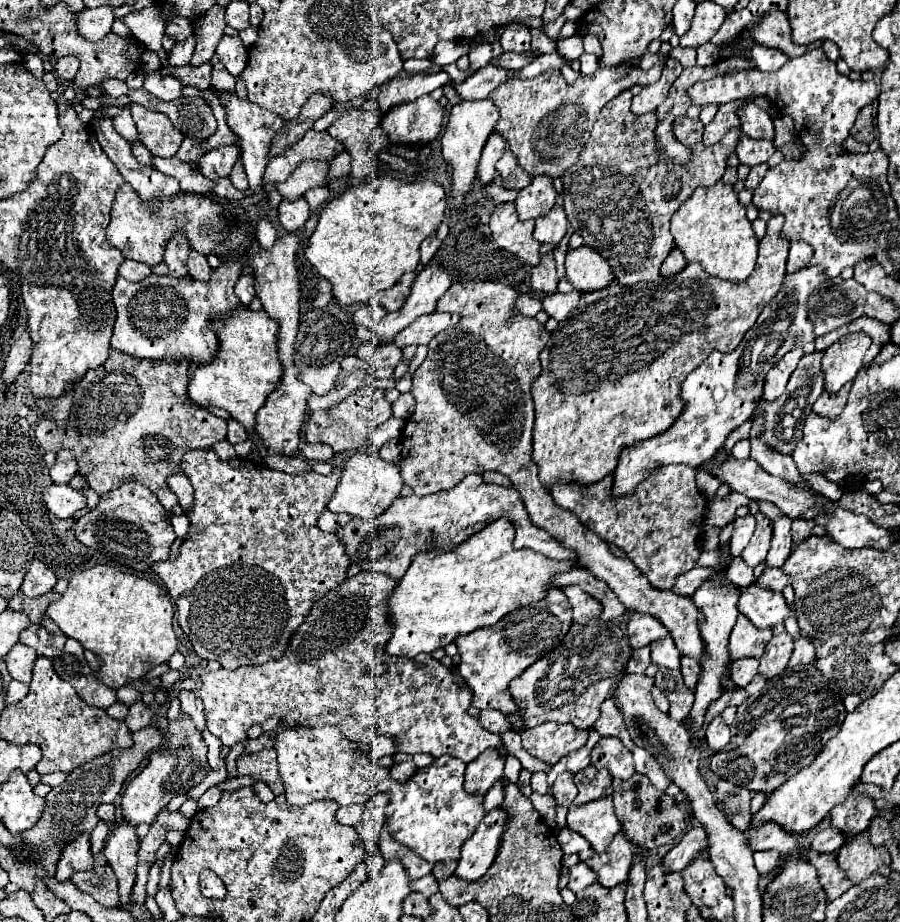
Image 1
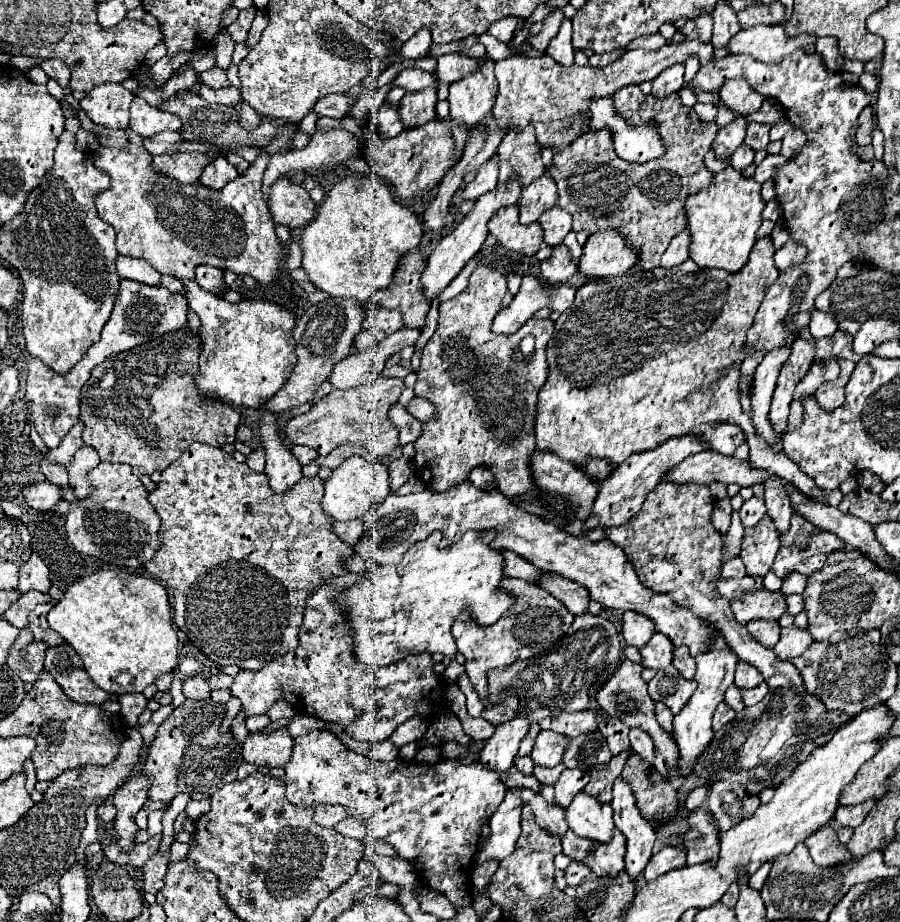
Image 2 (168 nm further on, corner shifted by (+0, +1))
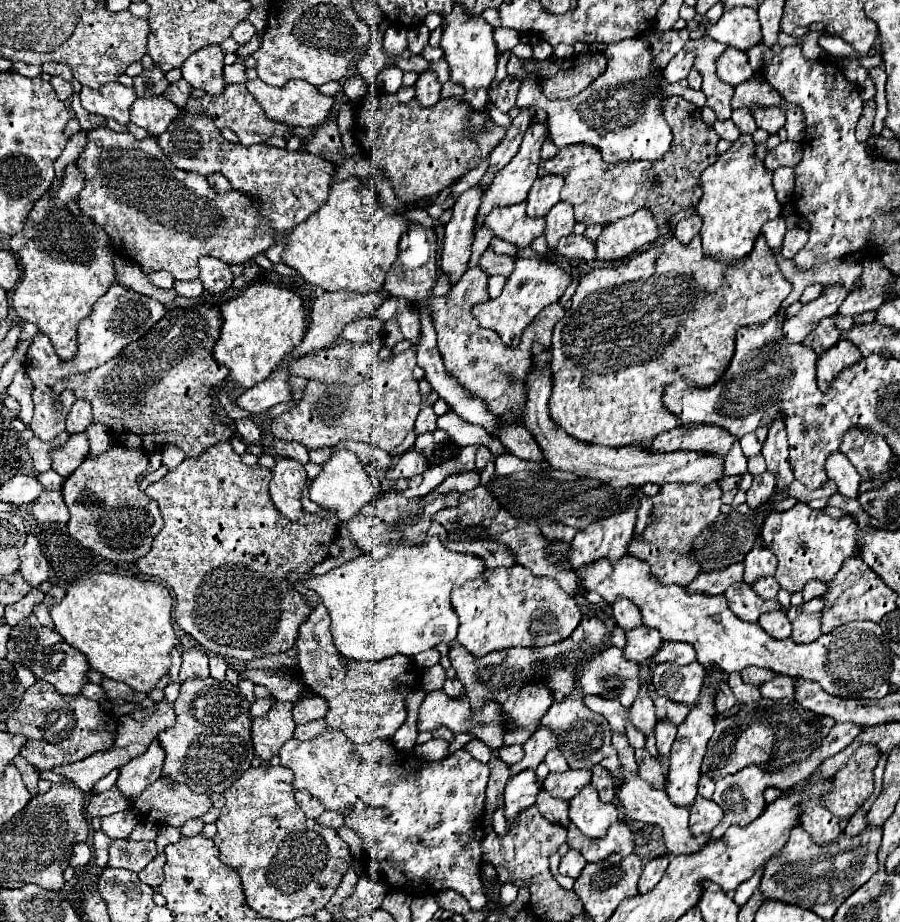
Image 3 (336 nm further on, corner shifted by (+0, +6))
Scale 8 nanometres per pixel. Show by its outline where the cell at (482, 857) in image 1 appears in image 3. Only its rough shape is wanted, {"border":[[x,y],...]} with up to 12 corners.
{"border":[[536,773],[514,775],[504,789],[506,821],[516,823],[524,807],[534,805]]}

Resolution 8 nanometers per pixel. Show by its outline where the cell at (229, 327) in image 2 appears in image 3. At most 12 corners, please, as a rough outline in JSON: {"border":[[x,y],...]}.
{"border":[[254,283],[218,309],[232,383],[268,379],[304,339],[302,299]]}

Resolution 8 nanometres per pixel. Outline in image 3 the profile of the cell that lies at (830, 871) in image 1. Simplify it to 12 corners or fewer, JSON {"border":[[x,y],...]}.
{"border":[[816,805],[802,813],[802,829],[814,843],[834,843],[840,819]]}

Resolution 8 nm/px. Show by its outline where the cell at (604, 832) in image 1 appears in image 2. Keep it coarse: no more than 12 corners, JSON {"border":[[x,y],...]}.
{"border":[[586,792],[566,808],[574,834],[606,844],[614,832],[610,804]]}

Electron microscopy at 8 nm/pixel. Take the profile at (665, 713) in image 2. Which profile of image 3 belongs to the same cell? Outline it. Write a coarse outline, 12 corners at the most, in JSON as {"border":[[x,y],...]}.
{"border":[[660,719],[654,729],[656,747],[670,753],[676,727],[670,719]]}

